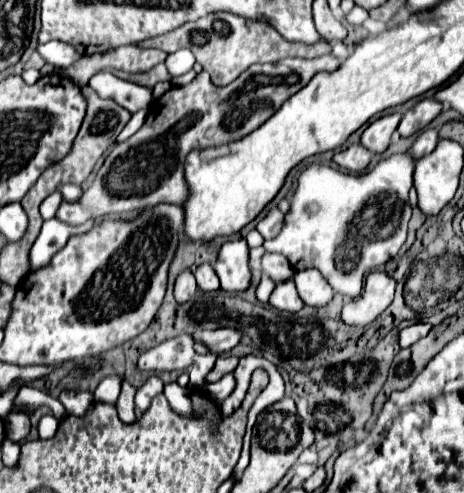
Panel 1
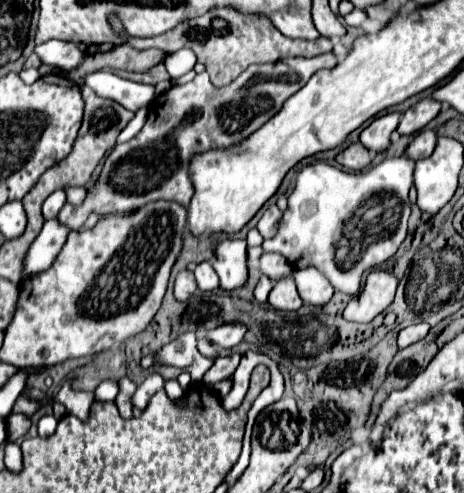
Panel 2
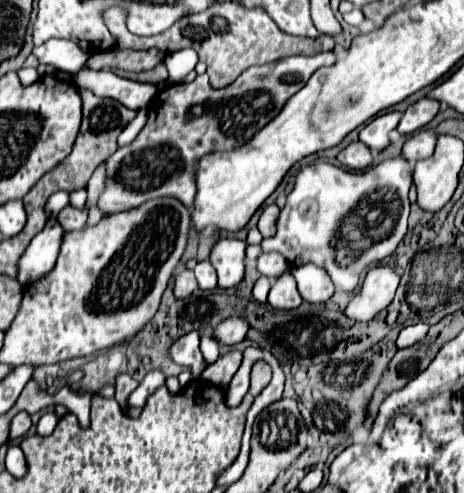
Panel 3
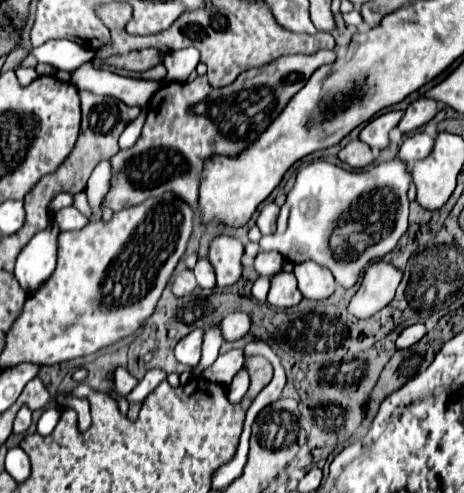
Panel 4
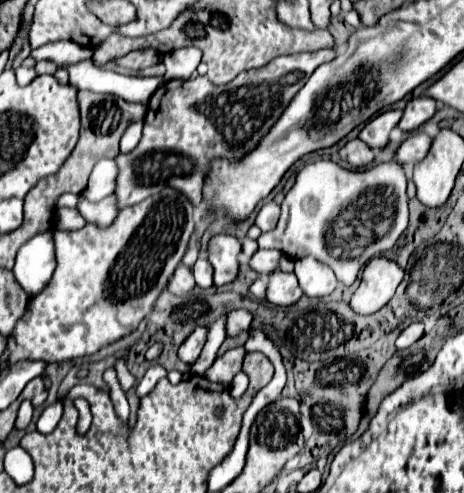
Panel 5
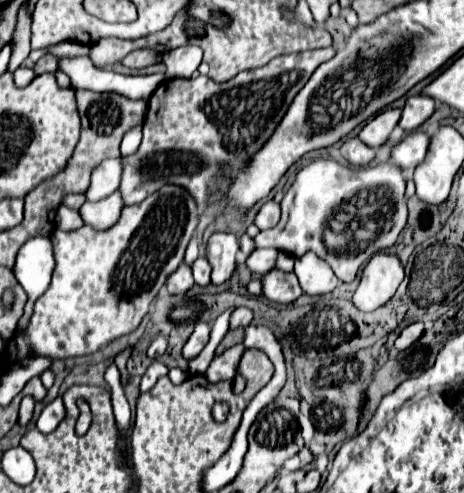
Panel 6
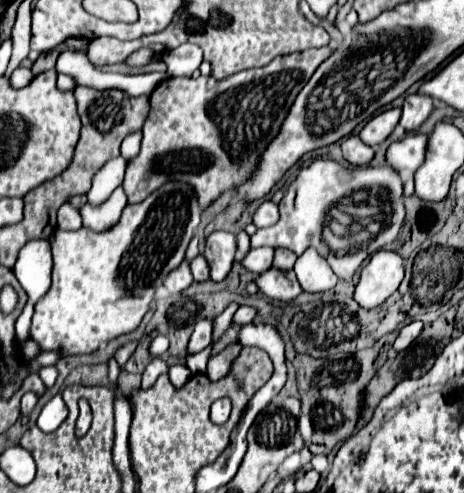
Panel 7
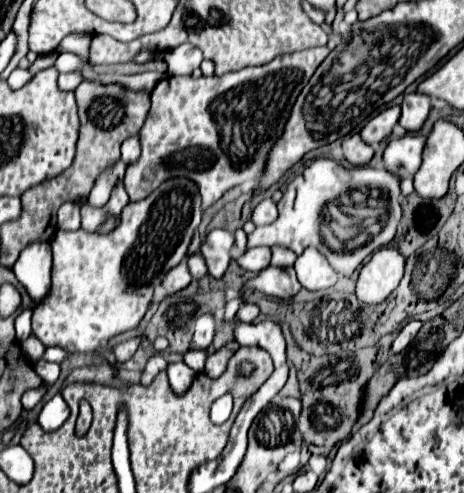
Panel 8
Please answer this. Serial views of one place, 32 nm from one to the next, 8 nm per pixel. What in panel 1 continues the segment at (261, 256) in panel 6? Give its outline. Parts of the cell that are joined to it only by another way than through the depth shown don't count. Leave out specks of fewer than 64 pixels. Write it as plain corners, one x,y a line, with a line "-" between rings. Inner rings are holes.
264,254
262,256
262,270
274,282
284,282
294,276
294,268
280,254

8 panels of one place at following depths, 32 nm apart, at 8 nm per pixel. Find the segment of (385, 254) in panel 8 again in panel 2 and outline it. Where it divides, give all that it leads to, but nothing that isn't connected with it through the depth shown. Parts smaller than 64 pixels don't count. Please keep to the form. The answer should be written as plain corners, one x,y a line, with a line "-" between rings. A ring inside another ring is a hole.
380,268
370,270
360,294
348,302
344,318
350,322
374,320
382,310
386,310
392,304
396,286
398,278
390,270
380,270

